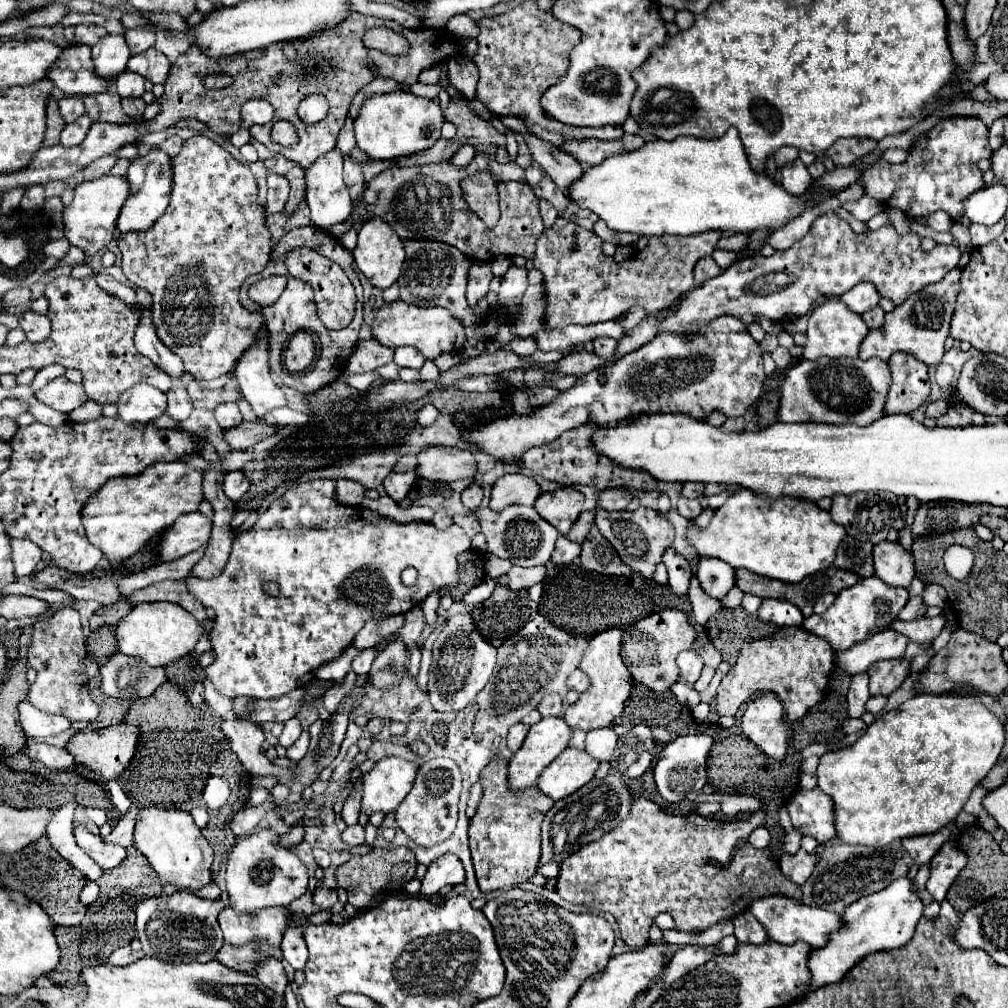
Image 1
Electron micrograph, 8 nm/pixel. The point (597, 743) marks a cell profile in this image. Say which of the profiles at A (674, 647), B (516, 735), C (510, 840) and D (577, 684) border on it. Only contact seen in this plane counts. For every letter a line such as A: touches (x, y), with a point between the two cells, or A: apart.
A: apart
B: apart
C: apart
D: apart

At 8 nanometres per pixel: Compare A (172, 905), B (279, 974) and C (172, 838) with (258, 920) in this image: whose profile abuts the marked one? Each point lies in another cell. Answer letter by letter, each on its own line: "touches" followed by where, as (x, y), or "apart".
A: touches (220, 926)
B: touches (273, 956)
C: apart

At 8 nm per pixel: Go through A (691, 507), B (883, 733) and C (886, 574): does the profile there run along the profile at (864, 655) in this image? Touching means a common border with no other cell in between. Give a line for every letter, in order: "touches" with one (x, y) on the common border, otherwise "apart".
A: apart
B: apart
C: apart

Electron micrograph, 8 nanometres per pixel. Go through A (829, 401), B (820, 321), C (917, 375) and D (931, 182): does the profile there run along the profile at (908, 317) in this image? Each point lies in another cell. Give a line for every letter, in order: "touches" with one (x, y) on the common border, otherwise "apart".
A: touches (872, 358)
B: touches (861, 343)
C: touches (913, 356)
D: apart

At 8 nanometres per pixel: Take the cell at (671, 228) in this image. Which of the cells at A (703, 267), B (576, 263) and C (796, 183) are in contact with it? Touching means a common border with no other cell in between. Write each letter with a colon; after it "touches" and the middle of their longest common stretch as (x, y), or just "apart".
A: apart
B: touches (687, 235)
C: touches (789, 192)

